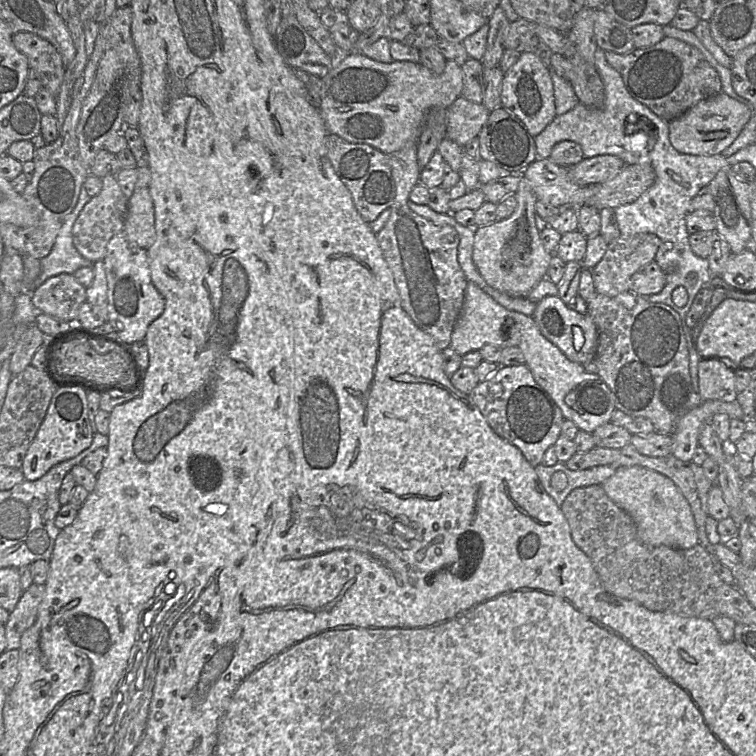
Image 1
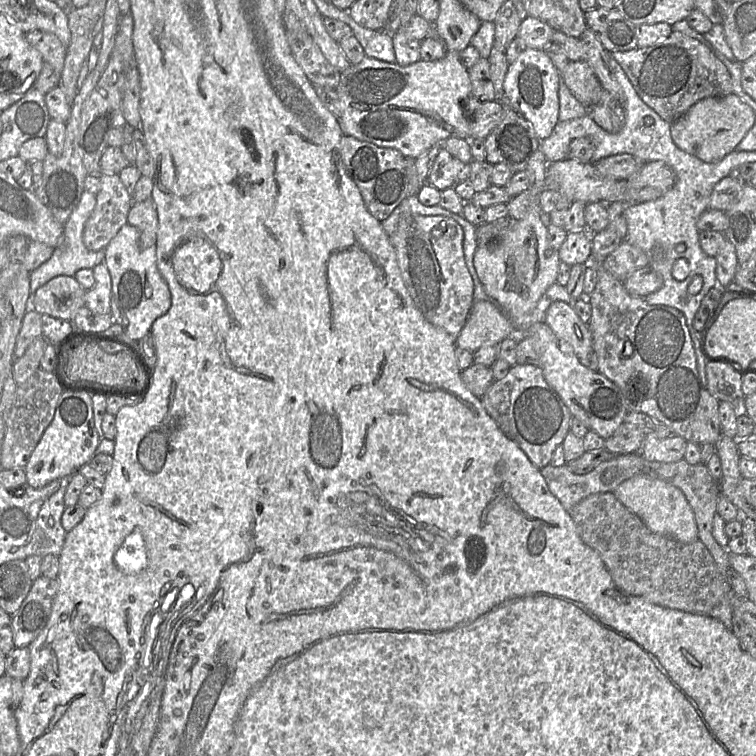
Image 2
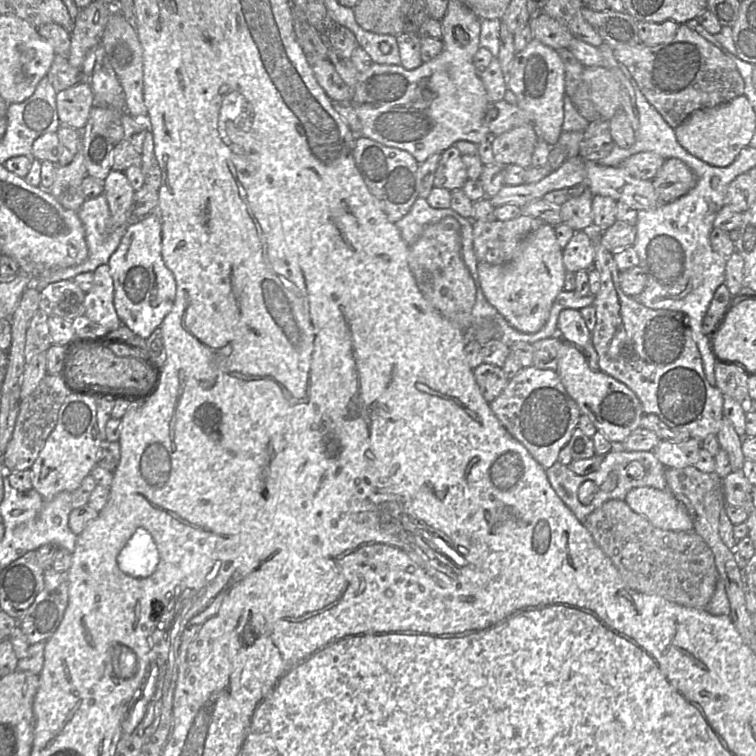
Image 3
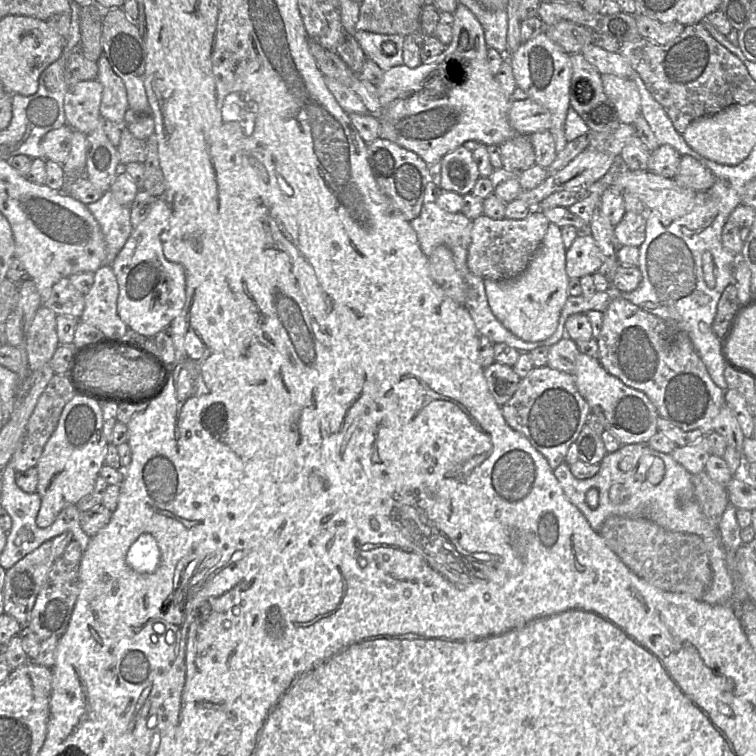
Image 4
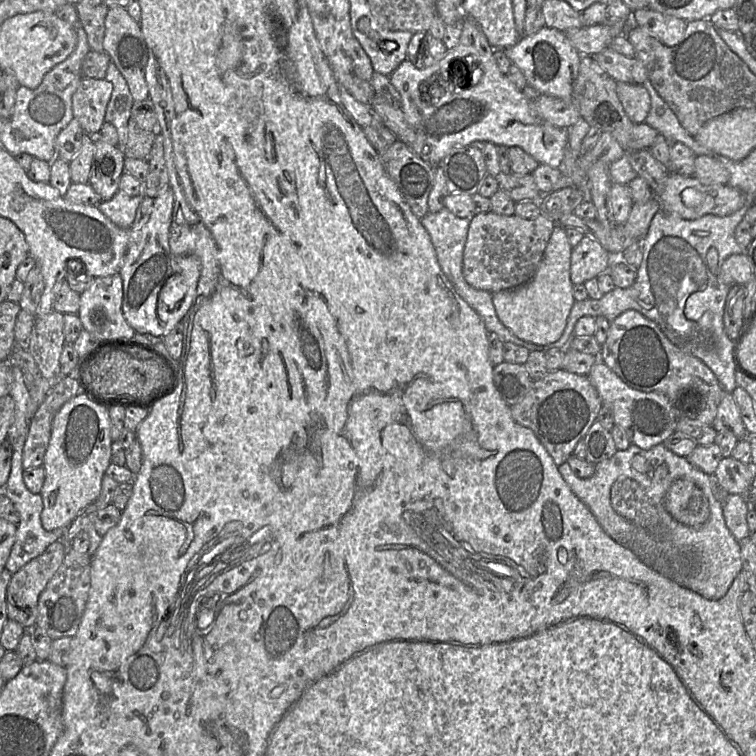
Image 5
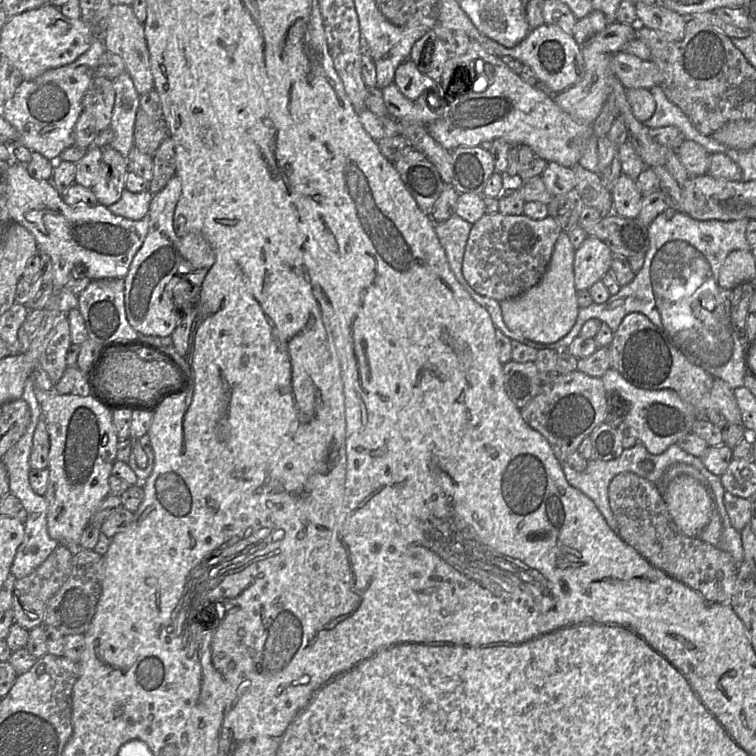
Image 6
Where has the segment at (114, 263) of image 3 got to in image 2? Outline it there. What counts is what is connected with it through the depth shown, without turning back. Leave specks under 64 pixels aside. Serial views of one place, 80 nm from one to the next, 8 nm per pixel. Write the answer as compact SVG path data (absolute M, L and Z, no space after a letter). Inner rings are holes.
M125 224L105 248L105 260L112 281L111 316L113 324L124 328L133 341L150 334L153 322L171 307L171 293L157 268L156 246L139 247L140 231Z

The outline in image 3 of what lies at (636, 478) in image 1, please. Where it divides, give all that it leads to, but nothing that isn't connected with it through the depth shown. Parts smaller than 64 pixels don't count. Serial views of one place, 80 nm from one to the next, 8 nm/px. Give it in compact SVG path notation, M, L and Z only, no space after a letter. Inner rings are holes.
M640 487L630 490L624 502L653 526L668 531L692 531L693 522L685 506L668 490Z

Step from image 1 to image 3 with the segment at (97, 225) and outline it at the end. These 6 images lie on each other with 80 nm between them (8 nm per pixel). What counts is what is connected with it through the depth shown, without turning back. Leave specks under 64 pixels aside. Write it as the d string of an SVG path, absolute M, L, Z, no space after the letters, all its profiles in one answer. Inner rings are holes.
M111 170L103 182L110 217L107 220L107 232L113 232L120 226L132 222L131 208L135 190L122 171Z

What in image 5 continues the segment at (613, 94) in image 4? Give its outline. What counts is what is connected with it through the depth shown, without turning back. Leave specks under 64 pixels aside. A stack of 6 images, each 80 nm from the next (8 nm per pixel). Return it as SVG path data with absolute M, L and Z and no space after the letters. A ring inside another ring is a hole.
M617 82L616 92L625 113L634 123L643 123L651 109L651 98L643 85Z

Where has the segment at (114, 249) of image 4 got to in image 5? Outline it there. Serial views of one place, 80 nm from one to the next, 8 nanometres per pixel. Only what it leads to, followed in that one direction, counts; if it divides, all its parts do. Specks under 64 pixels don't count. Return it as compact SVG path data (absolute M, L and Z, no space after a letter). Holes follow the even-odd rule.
M122 191L108 201L100 201L99 210L118 227L128 230L136 216L136 211L144 195L129 196Z

